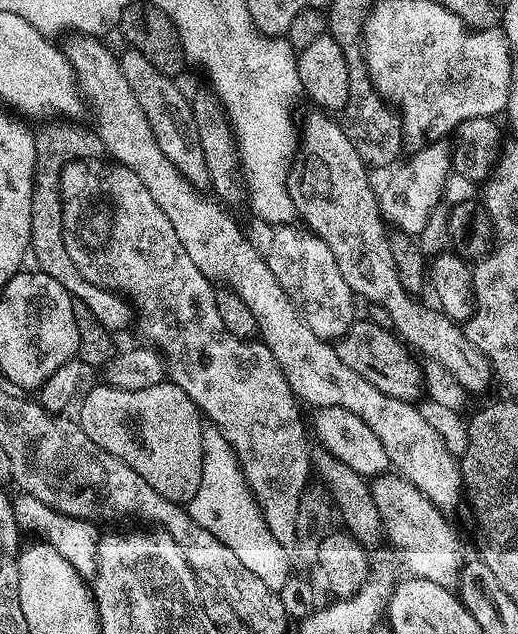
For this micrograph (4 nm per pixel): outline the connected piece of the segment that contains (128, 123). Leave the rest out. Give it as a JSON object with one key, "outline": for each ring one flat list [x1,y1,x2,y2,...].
{"outline":[[85,36,75,41,78,42,67,45,66,56,76,72,76,84,80,86,81,94,90,109,96,112,94,129,107,156,112,156,117,166,134,171,134,175,142,179,146,191,150,191,150,199,154,199,162,215,170,219,170,227,174,227,178,243,182,243,186,255,190,255,190,263,194,263,194,267,198,267,209,281,223,283,242,295,246,307,254,311,263,345,280,364,297,398,305,406,312,405,316,409,346,407,354,411,354,415,358,415,358,419,362,419,362,423,378,435,382,447,386,447,389,466,415,489,422,490,437,509,448,511,451,505,462,501,461,466,457,458,448,453,434,428,422,419,417,406,394,399,378,391,378,387,366,383,358,371,350,371,350,367,338,359,335,348,329,342,310,331,286,291,282,291,278,279,274,279,274,271,270,271,265,254,244,241,244,235,236,226,235,219,227,213,228,209,208,193,209,198,199,193,196,190,199,188,185,179,178,167,166,159,166,155,162,155,162,147,158,147,158,139,154,139,154,131,150,131,150,123,146,123,146,115,142,107,138,107,134,91,130,91,126,75,122,75,119,56,115,52,112,54,103,45,103,40]]}

